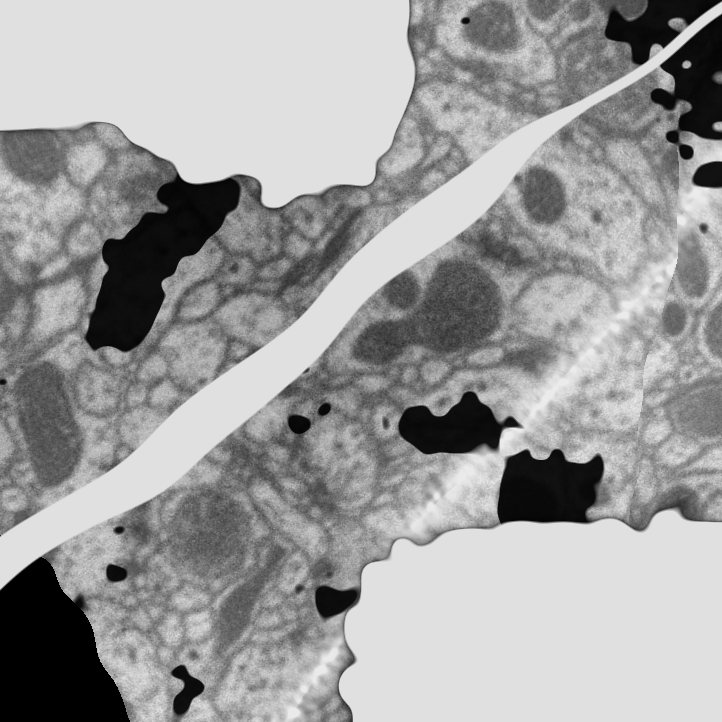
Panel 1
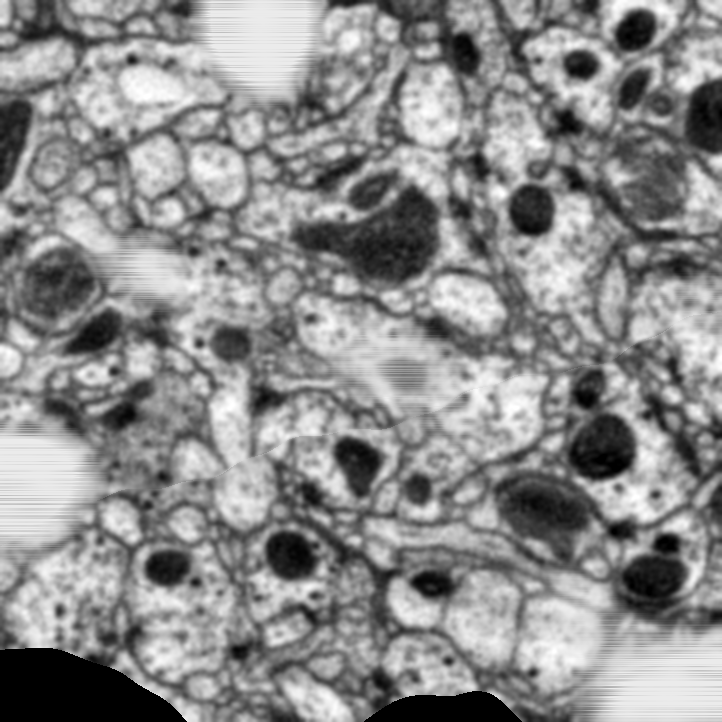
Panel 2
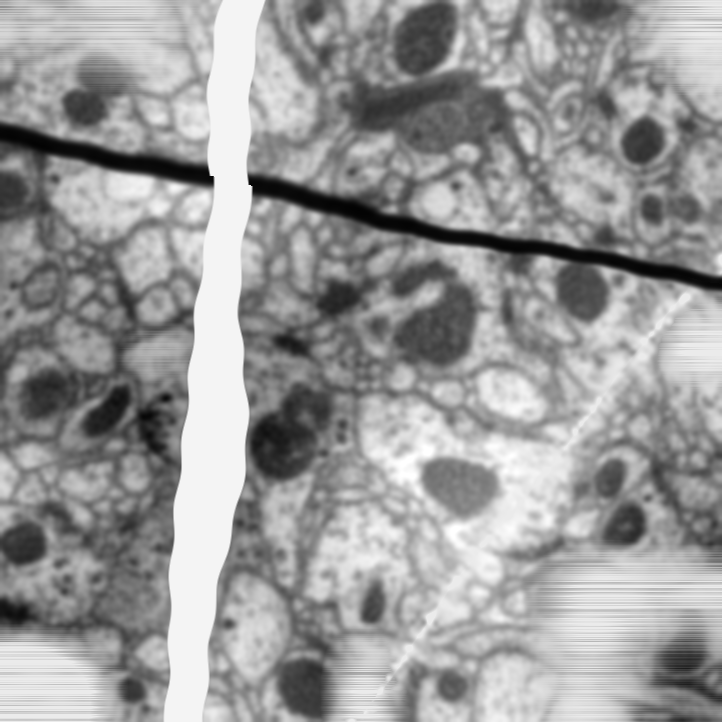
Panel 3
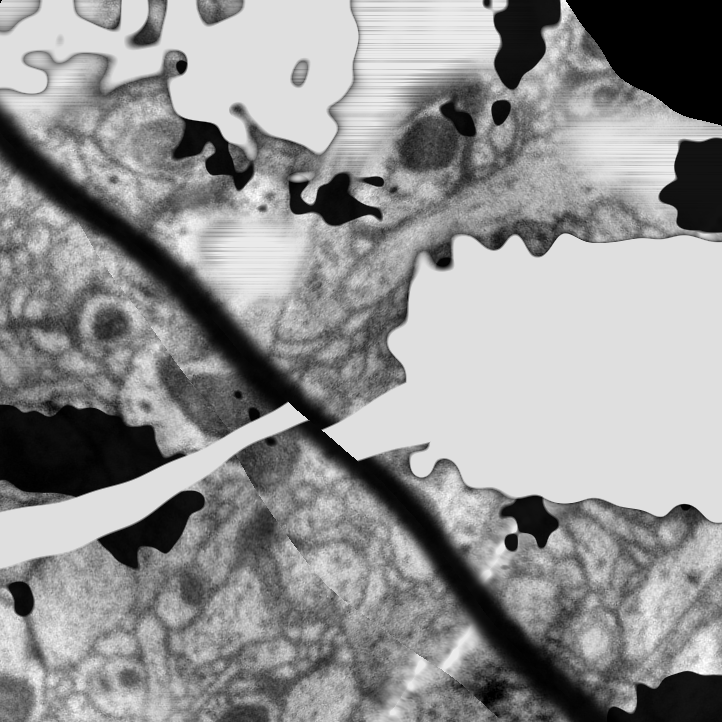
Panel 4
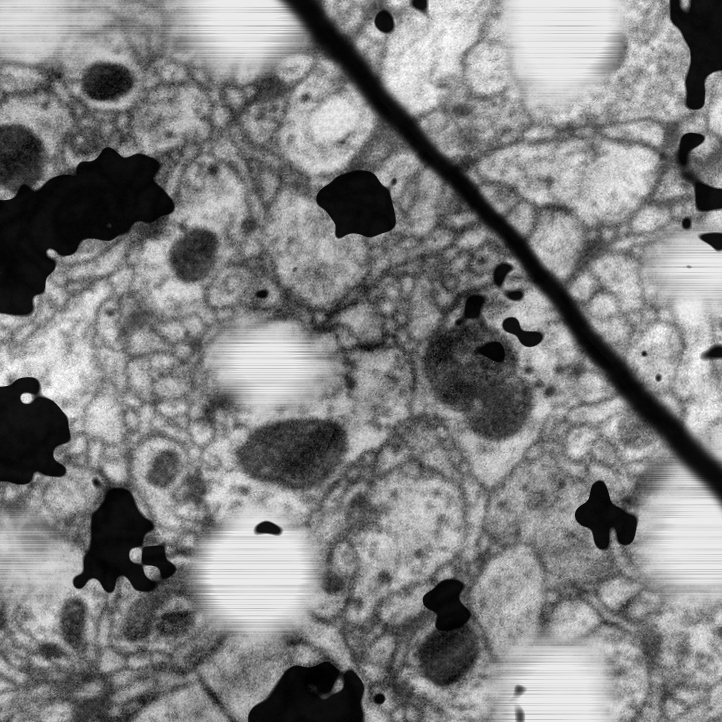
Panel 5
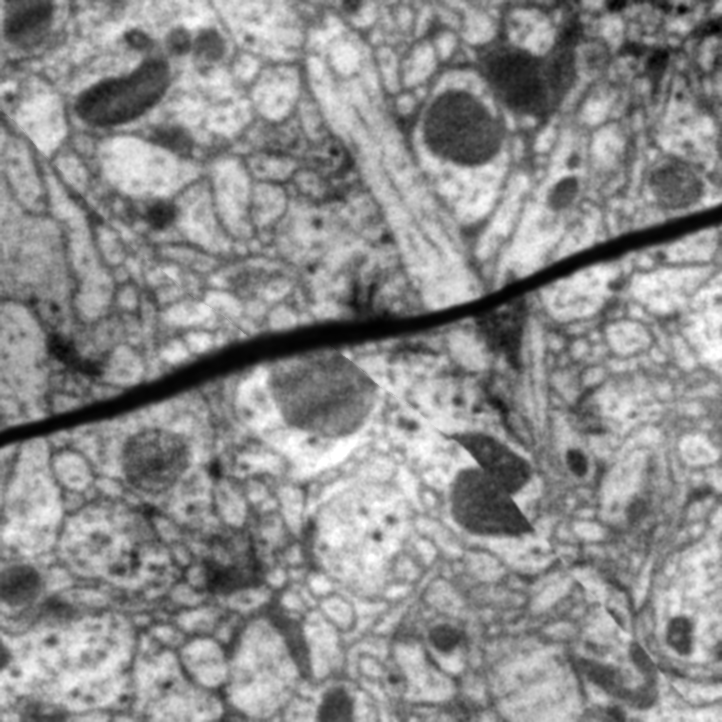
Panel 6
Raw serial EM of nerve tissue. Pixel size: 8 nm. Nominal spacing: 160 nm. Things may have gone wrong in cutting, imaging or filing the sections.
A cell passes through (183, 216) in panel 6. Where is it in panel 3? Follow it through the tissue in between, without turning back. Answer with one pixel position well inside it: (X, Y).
(145, 260)

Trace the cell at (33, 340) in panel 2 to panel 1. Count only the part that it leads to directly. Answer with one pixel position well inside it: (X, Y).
(189, 597)

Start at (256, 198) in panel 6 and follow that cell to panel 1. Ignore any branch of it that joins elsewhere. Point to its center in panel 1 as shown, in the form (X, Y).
(201, 302)

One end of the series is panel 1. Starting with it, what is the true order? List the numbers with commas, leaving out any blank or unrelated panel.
1, 2, 3, 5, 4, 6

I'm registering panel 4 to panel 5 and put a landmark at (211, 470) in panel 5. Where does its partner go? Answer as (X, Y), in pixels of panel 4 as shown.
(149, 359)

